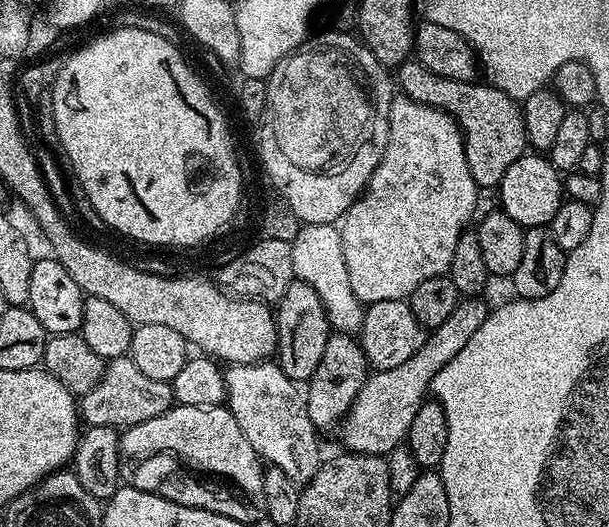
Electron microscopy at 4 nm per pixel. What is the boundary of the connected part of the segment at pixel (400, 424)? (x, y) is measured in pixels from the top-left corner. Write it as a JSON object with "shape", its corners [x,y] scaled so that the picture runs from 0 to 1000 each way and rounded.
{"shape":[[[765,562],[742,584],[742,600],[729,607],[729,615],[711,620],[701,632],[690,668],[663,683],[663,691],[650,691],[650,698],[637,698],[609,708],[591,736],[578,774],[558,803],[562,839],[570,856],[583,861],[619,861],[632,865],[667,837],[670,812],[677,812],[677,797],[693,772],[703,742],[708,738],[716,706],[775,645],[775,636],[795,615],[801,594],[796,564]]]}

